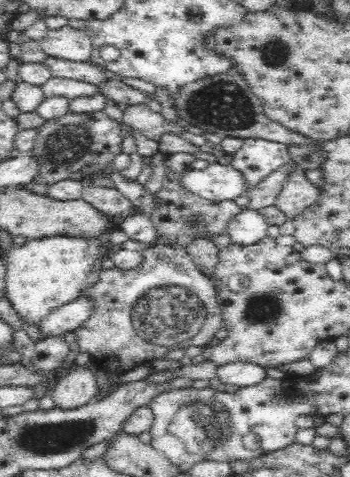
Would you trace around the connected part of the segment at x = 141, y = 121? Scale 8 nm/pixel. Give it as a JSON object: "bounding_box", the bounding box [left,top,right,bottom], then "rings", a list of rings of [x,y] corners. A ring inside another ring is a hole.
{"bounding_box":[122,103,183,141],"rings":[[[145,103],[123,107],[122,119],[128,126],[139,130],[143,136],[151,140],[159,141],[163,132],[171,132],[171,134],[183,132],[183,128],[175,124],[167,124],[161,114],[155,114]]]}

